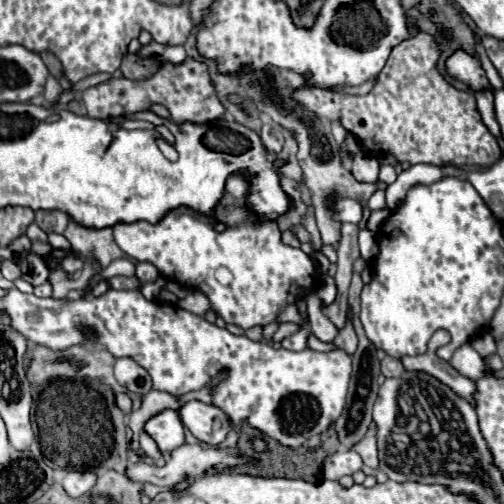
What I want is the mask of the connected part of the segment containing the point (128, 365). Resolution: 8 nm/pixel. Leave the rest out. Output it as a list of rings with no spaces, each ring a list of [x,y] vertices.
[[[122,357],[114,365],[114,375],[120,385],[124,385],[128,391],[144,395],[152,389],[152,377],[148,377],[148,371],[140,367],[130,357]]]

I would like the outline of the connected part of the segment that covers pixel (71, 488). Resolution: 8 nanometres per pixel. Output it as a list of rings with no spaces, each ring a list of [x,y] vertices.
[[[86,469],[86,471],[70,471],[64,481],[62,481],[66,493],[70,497],[82,497],[84,493],[88,493],[92,489],[92,485],[96,485],[96,473]]]

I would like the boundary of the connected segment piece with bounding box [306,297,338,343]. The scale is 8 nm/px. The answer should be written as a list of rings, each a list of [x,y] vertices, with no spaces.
[[[316,297],[306,299],[308,303],[308,319],[310,319],[310,331],[314,337],[318,337],[324,343],[332,343],[338,335],[338,329],[332,325],[332,321],[322,313],[320,301]]]

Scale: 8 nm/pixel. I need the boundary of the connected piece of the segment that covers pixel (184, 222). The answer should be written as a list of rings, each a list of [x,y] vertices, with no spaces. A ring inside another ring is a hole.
[[[232,175],[226,181],[226,193],[218,205],[216,217],[204,217],[190,209],[174,209],[156,225],[144,221],[116,225],[114,239],[128,257],[138,262],[148,261],[156,265],[162,277],[202,291],[226,323],[234,323],[242,329],[262,325],[264,337],[270,339],[278,329],[274,323],[276,315],[296,301],[296,297],[304,297],[316,289],[318,269],[304,251],[292,249],[280,241],[276,221],[260,221],[244,209],[246,193],[248,183]],[[212,221],[230,221],[230,227],[218,233]],[[218,267],[230,269],[230,287],[216,281]]]

